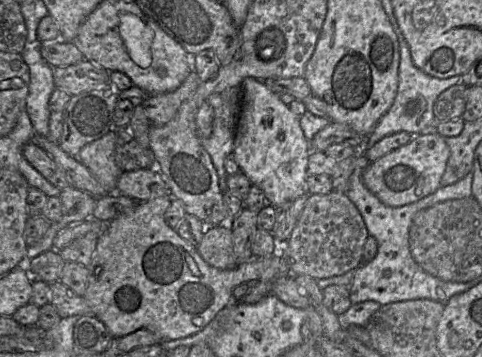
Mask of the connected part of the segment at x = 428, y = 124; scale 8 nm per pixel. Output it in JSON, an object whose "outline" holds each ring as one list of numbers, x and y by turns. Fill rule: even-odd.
{"outline":[[402,31,398,34,400,39,398,40,400,47,398,92,391,108,382,116,374,131,365,139,364,148,371,147,384,137,398,132,408,132,413,136,436,132,435,128,438,122,434,115,434,104,438,96,448,88,463,82,461,76,439,79,418,69,412,61,410,49]]}

